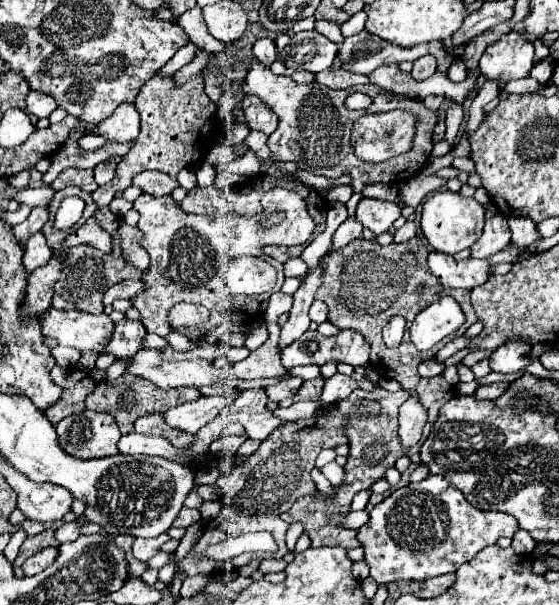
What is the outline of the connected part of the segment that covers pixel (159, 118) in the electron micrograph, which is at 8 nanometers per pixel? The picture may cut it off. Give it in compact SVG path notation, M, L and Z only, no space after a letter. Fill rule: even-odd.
M200 75L192 77L182 87L176 87L172 77L154 76L142 87L134 105L140 113L140 135L132 145L132 149L118 163L116 177L92 193L92 199L96 201L98 207L106 207L114 199L118 189L130 187L132 177L138 175L140 171L154 169L164 171L170 177L176 177L182 169L190 167L192 163L198 165L202 157L208 153L210 141L214 145L224 137L220 135L222 125L216 113L218 107L204 93L204 83Z

